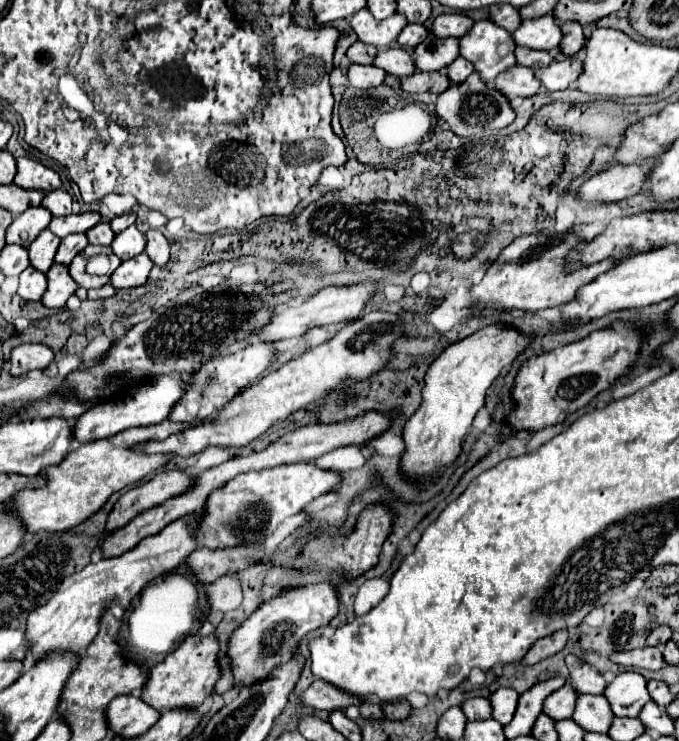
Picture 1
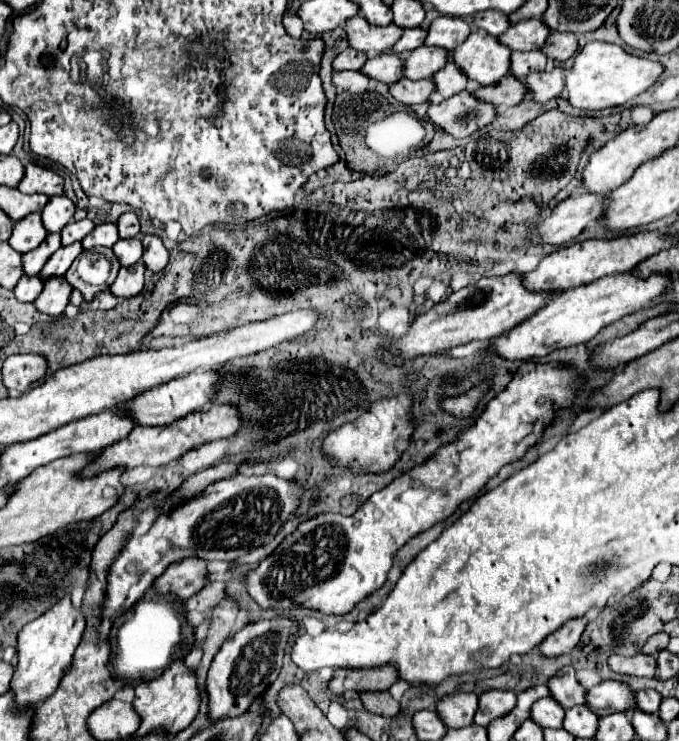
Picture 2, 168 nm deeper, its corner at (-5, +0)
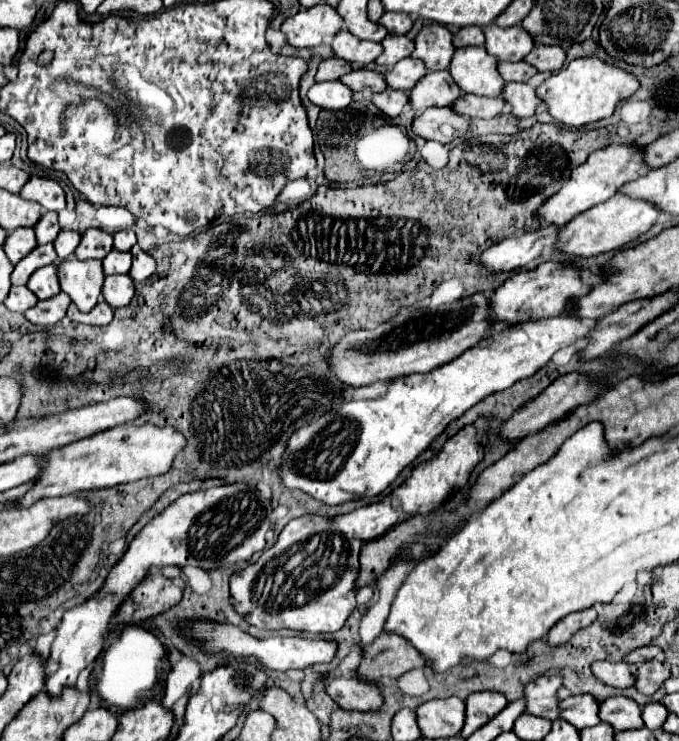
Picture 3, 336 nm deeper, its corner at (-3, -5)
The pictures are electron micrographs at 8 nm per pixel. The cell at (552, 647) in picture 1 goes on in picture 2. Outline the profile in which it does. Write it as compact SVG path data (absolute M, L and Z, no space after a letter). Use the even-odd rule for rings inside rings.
M585 616L565 622L565 626L561 626L561 630L555 630L555 634L549 634L549 638L545 638L545 642L541 642L539 650L543 652L543 656L559 656L559 654L571 652L577 646L577 642L585 630L585 624L587 624Z

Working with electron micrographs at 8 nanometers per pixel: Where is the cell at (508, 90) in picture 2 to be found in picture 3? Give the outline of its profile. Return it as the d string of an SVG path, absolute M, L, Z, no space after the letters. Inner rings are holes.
M463 93L455 103L453 109L461 115L467 115L471 119L493 119L501 115L505 103L503 97L479 97Z

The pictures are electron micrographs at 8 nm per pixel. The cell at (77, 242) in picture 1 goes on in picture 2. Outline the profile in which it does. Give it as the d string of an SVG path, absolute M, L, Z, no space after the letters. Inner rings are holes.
M75 242L73 246L61 246L61 248L47 260L47 264L43 266L39 278L41 278L41 280L47 280L47 278L51 278L51 276L63 276L63 274L69 270L69 266L73 264L73 260L75 260L81 252L83 252L83 248L81 248L79 242Z

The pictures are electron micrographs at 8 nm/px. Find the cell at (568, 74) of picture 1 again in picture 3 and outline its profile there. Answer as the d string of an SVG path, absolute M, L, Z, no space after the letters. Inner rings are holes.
M507 83L501 97L511 105L515 117L533 117L535 109L543 105L543 99L535 95L535 87L529 83Z

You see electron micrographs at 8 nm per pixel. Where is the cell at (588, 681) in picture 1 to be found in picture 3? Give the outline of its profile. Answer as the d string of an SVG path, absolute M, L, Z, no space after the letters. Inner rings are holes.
M561 675L551 677L537 677L535 681L527 683L525 699L527 699L527 713L545 717L545 719L559 719L559 689L563 687Z

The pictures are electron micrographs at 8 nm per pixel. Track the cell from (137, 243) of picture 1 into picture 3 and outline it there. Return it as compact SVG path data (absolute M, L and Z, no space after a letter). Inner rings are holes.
M111 251L105 259L103 259L103 269L107 275L113 275L113 273L129 273L131 269L131 253L129 251Z

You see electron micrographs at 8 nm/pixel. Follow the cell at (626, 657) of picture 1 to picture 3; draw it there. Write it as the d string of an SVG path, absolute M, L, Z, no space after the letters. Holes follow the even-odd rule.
M595 661L591 665L591 671L593 675L611 685L611 687L633 687L635 685L635 671L639 667L633 665L633 663L625 663L625 661L619 661L619 663L611 663L611 661Z

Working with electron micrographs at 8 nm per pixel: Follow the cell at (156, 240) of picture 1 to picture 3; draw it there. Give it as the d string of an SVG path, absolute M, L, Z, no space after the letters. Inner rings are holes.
M139 245L131 247L131 255L133 255L133 267L131 267L129 275L133 277L133 281L141 283L141 281L149 279L155 273L155 269L157 269L155 259L149 253L145 253Z

